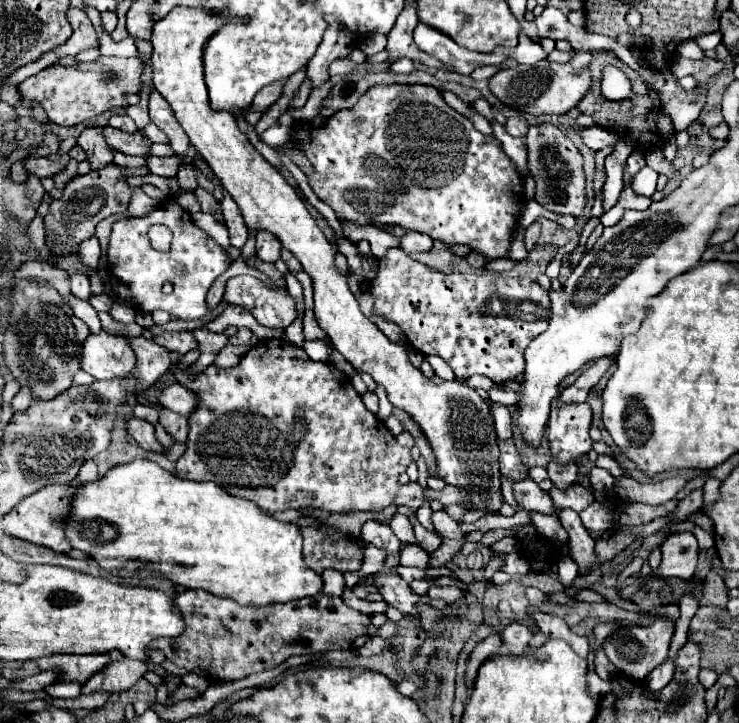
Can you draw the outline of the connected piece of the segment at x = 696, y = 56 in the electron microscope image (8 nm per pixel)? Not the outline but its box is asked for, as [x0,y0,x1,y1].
[678,40,705,60]

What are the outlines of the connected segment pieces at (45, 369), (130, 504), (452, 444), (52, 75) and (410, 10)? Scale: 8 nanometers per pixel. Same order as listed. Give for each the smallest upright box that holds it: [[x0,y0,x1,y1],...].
[[2,280,90,400],[66,460,324,606],[152,8,502,512],[18,56,142,126],[386,4,449,71]]

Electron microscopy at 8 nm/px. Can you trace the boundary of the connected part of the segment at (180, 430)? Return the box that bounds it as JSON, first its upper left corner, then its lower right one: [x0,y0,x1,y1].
[160,408,188,442]

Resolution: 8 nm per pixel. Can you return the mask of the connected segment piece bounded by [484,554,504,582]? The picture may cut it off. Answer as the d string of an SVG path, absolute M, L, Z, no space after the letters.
M498 554L496 558L490 558L488 566L484 568L484 576L486 576L486 582L490 582L490 580L492 580L492 574L494 574L496 570L500 570L502 566L504 566L504 556L502 556L502 554Z

